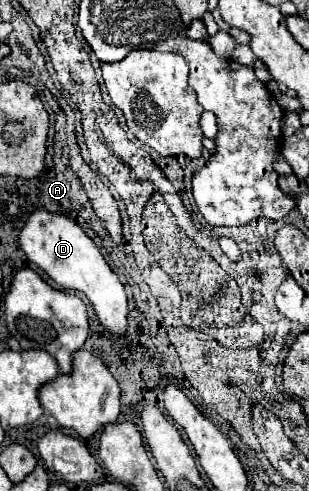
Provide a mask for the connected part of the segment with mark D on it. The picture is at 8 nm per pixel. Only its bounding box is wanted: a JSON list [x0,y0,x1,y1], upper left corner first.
[20,209,128,337]

